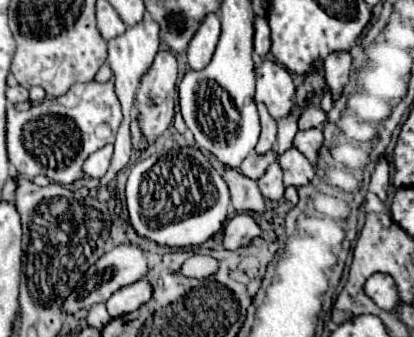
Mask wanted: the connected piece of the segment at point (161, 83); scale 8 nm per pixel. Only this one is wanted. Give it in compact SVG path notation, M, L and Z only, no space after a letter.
M160 51L154 59L154 65L148 69L146 77L142 77L134 109L140 115L142 121L142 133L148 137L150 143L154 143L172 123L174 119L174 101L176 101L176 81L178 81L178 61L172 51Z

